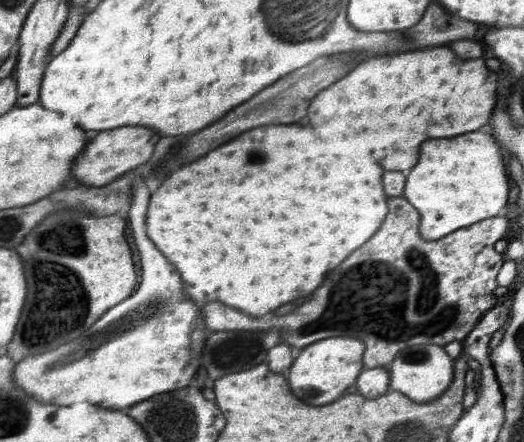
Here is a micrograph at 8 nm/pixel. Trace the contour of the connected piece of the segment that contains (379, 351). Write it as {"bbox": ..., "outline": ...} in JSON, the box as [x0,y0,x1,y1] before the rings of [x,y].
{"bbox":[203,196,507,369],"outline":[[[403,196],[389,200],[389,214],[381,228],[359,250],[351,252],[343,264],[339,264],[323,286],[311,294],[313,300],[303,302],[285,316],[265,314],[261,318],[247,316],[221,302],[209,302],[203,306],[207,330],[280,330],[283,343],[295,348],[309,346],[311,342],[331,336],[355,336],[365,344],[363,366],[367,369],[388,367],[397,352],[408,346],[437,345],[444,347],[454,340],[462,341],[478,324],[480,318],[497,304],[493,290],[497,288],[497,273],[504,263],[502,254],[495,251],[497,240],[507,232],[505,216],[494,216],[475,224],[457,229],[443,238],[428,241],[420,237],[419,211]]]}

